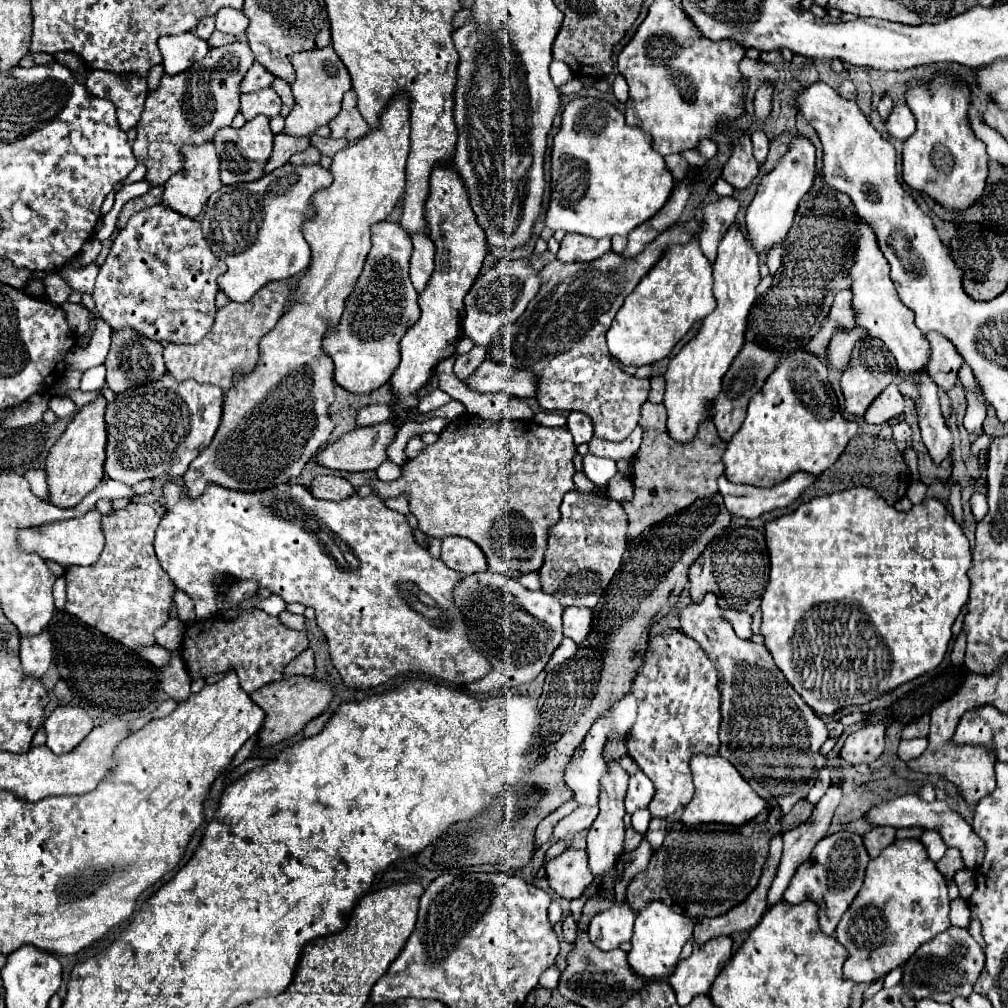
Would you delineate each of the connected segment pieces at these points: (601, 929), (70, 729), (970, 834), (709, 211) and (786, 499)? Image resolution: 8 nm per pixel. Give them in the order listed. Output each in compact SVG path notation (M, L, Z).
M614 904L610 910L596 914L588 926L588 934L594 946L608 952L618 948L622 942L632 938L634 912L628 904Z
M58 706L44 722L46 746L54 754L66 754L84 740L94 728L94 720L80 706Z
M900 796L900 798L892 798L888 802L880 802L876 806L872 806L864 818L868 820L870 826L892 826L892 828L906 828L906 826L920 826L920 828L932 828L938 830L944 838L944 842L950 848L960 850L964 863L968 869L975 869L983 862L985 853L985 844L980 836L974 834L974 830L962 820L962 816L958 812L954 812L950 808L948 802L944 800L936 800L936 802L924 802L918 796Z
M722 198L704 208L704 226L698 232L698 244L710 262L716 260L720 238L732 226L736 214L738 214L738 202L734 198Z
M796 472L788 480L774 484L772 488L756 488L750 484L732 484L726 476L718 478L720 494L724 498L724 504L732 516L742 518L758 518L764 512L770 512L774 508L786 508L792 504L802 490L806 490L816 476Z

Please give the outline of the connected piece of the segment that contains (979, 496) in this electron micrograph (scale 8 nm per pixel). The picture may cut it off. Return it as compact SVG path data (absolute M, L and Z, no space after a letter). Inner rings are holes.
M974 492L972 498L970 498L970 506L972 506L972 512L976 516L976 520L982 520L988 512L988 502L986 502L986 496L982 492Z

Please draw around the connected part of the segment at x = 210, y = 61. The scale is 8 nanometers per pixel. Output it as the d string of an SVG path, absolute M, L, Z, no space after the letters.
M242 38L228 46L210 48L206 58L192 64L182 74L162 76L160 88L156 92L150 92L146 98L140 122L136 126L138 138L132 144L134 156L148 168L146 180L150 180L152 186L162 186L170 178L170 174L180 170L180 146L200 146L204 142L210 142L214 140L218 128L232 124L234 116L240 110L240 82L244 80L252 64L254 54L246 38Z

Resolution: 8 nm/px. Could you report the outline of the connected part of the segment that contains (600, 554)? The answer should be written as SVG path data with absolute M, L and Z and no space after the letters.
M578 490L568 492L562 502L562 518L548 538L546 562L538 572L542 578L542 590L556 594L564 608L594 608L622 562L626 550L626 528L628 516L620 502Z

